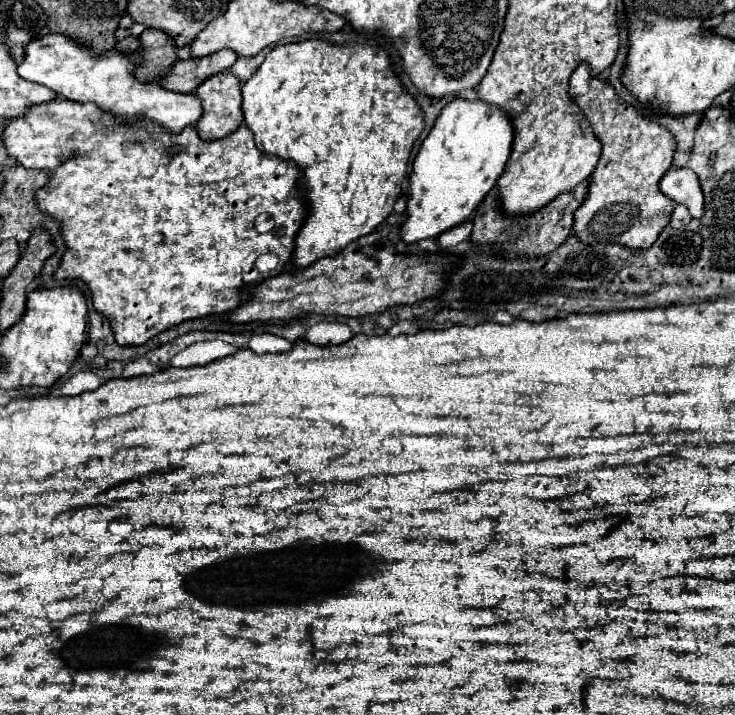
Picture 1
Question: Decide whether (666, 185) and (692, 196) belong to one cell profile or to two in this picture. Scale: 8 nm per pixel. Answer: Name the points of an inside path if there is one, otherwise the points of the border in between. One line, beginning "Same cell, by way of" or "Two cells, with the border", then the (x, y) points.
Same cell, by way of (683, 191)

